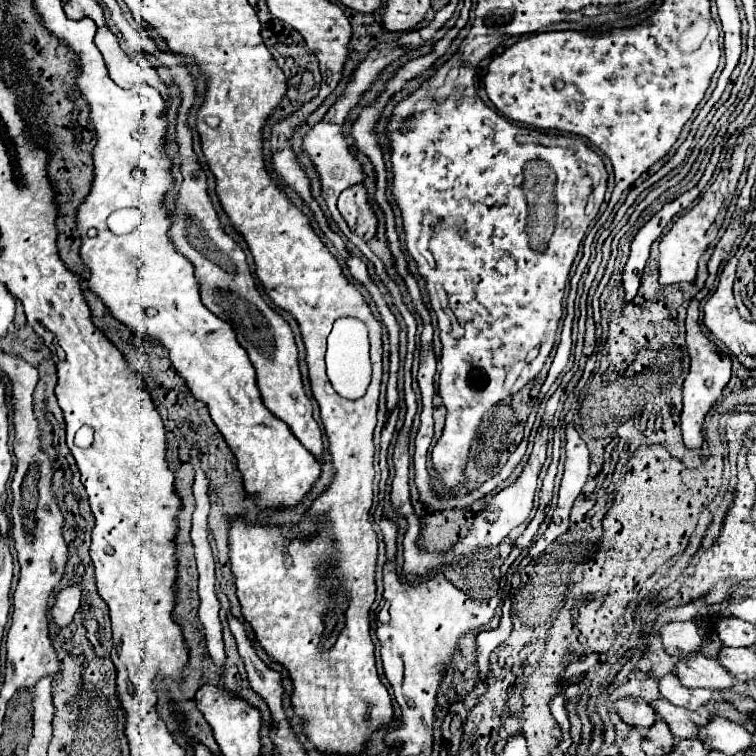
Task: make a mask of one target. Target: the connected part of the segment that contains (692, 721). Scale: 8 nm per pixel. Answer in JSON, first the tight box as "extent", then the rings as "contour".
{"extent":[651,699,709,739],"contour":[[[657,699],[651,703],[651,707],[655,709],[655,713],[669,725],[671,733],[677,739],[691,739],[697,737],[697,727],[703,727],[709,719],[709,713],[703,709],[701,713],[683,709],[683,707],[675,707],[671,705],[667,699]]]}

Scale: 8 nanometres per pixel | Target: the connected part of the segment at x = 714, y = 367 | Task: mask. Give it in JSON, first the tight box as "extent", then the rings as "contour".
{"extent":[681,273,731,449],"contour":[[[715,273],[709,277],[707,285],[703,291],[699,291],[695,295],[695,299],[691,301],[689,309],[687,309],[687,347],[689,347],[689,355],[691,355],[691,369],[689,375],[683,383],[683,413],[681,413],[681,431],[683,431],[683,441],[689,449],[699,449],[703,443],[703,435],[701,435],[701,427],[705,421],[707,411],[711,409],[711,405],[715,403],[715,399],[721,395],[723,387],[729,383],[731,379],[731,357],[721,357],[717,351],[717,345],[713,341],[709,341],[699,327],[699,301],[707,295],[707,291],[711,289],[715,279]]]}

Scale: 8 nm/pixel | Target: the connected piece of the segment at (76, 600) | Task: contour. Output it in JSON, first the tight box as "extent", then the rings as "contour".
{"extent":[51,585,81,627],"contour":[[[77,585],[65,587],[63,591],[59,591],[57,601],[51,609],[51,617],[59,627],[67,627],[73,621],[75,611],[79,609],[81,603],[81,589]]]}

